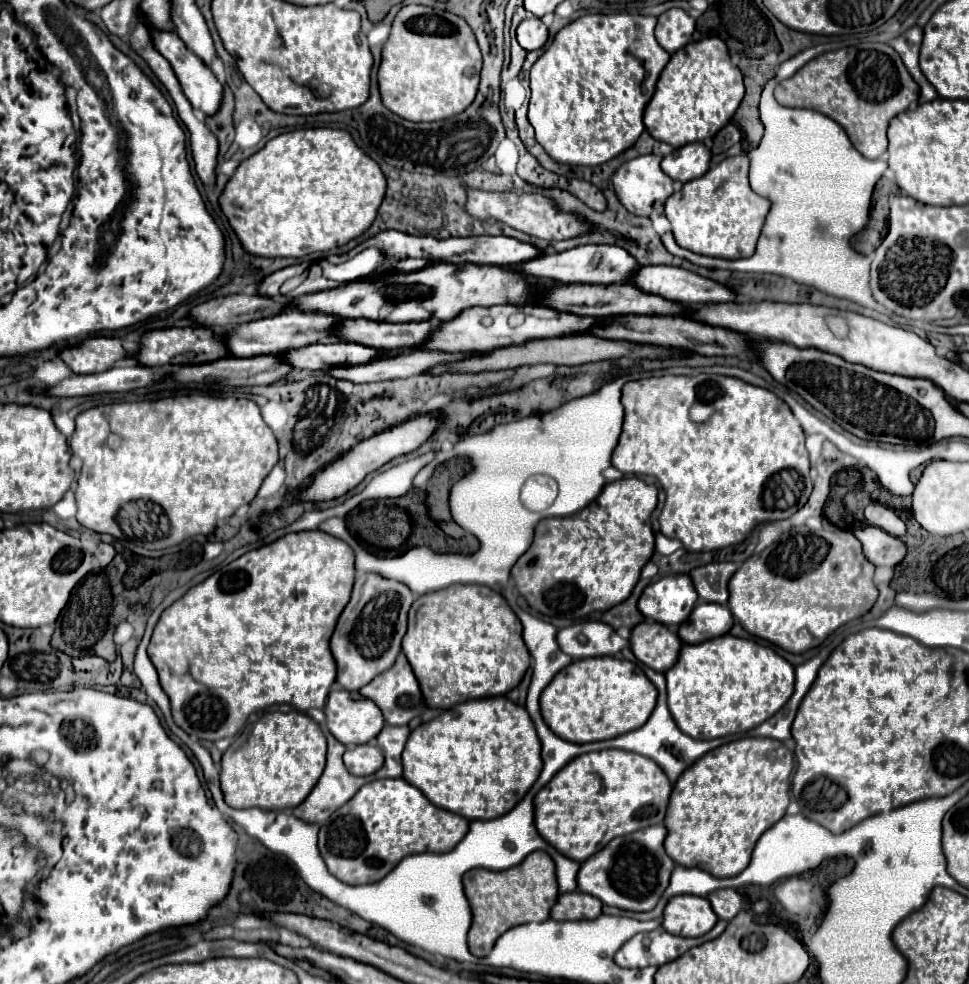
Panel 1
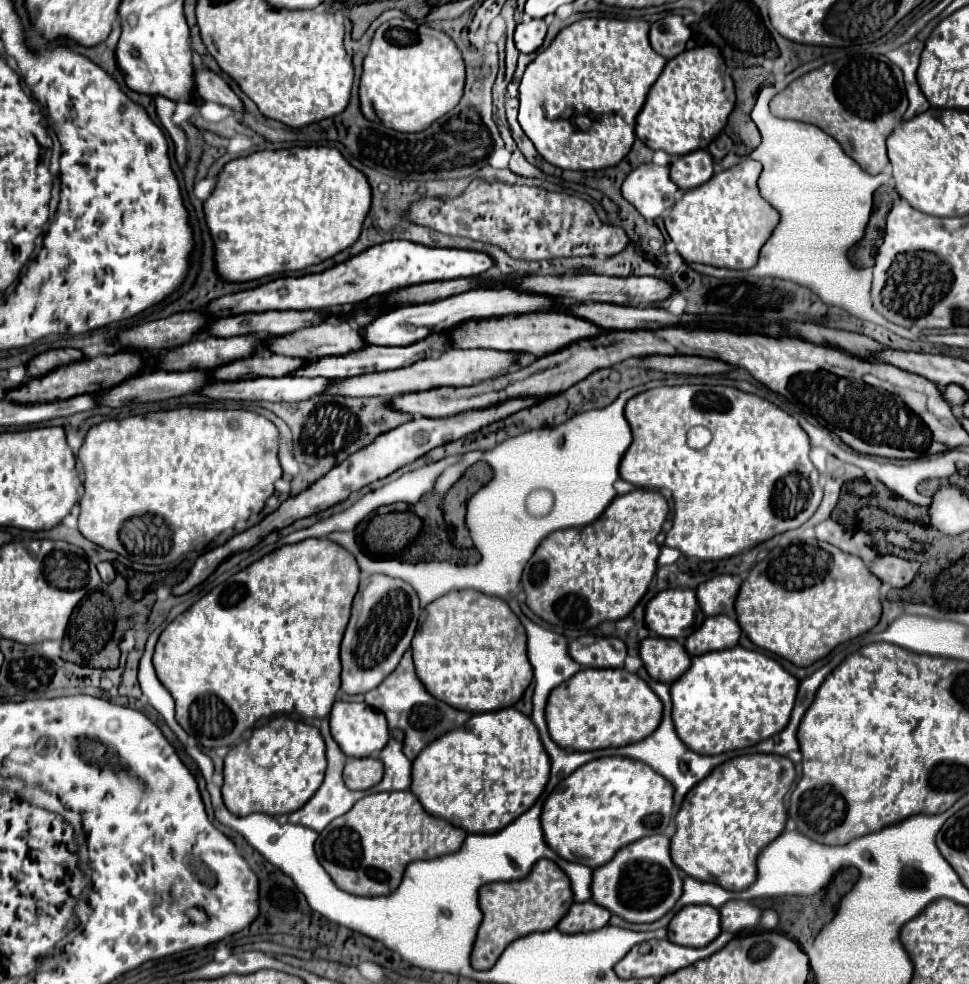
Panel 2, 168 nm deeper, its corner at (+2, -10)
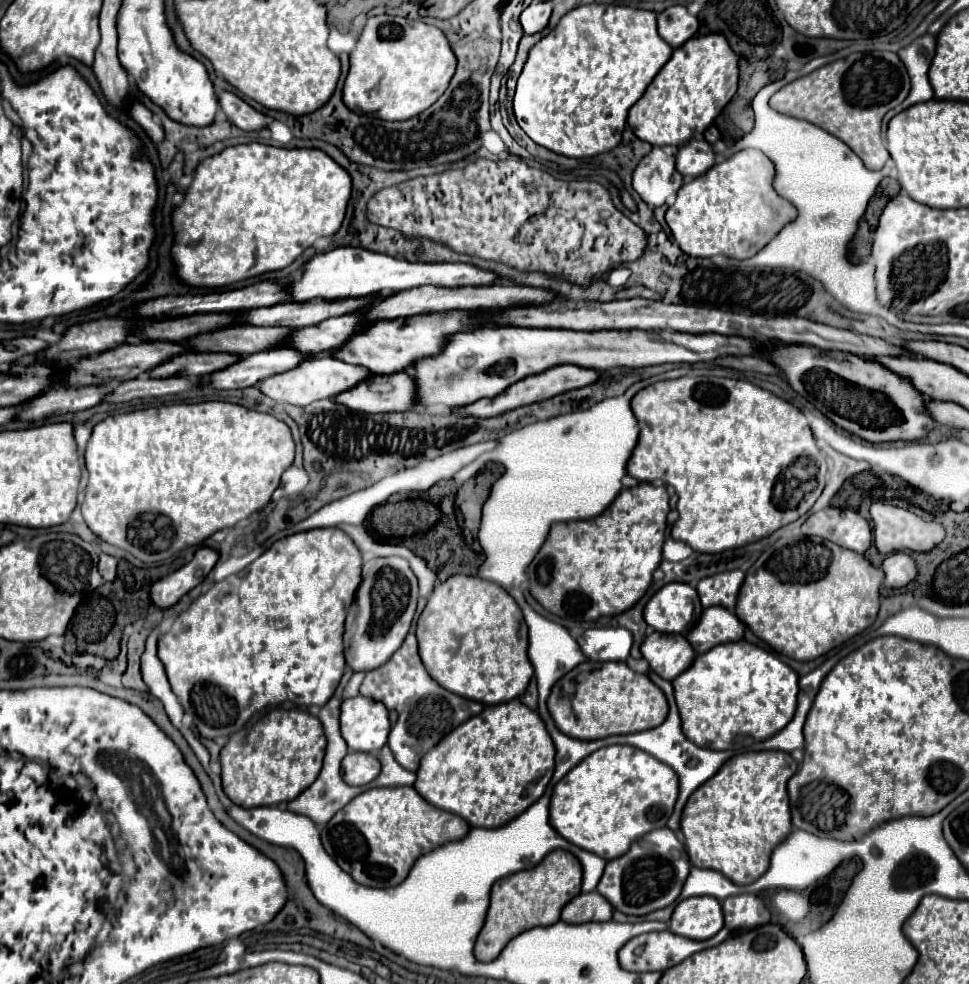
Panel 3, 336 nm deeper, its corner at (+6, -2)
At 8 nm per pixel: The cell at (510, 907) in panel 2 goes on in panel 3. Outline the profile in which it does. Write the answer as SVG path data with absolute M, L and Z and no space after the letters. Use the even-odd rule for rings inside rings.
M553 850L535 868L521 870L497 880L491 888L491 904L487 910L485 924L475 942L475 958L479 962L491 962L517 934L535 926L555 924L559 920L561 908L579 892L581 864L573 854L565 850Z

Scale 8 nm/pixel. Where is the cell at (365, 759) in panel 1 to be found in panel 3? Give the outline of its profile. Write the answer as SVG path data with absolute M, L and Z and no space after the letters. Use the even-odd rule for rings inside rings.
M349 752L343 758L341 768L343 768L343 780L349 786L365 786L377 778L381 764L379 764L379 758L375 754Z

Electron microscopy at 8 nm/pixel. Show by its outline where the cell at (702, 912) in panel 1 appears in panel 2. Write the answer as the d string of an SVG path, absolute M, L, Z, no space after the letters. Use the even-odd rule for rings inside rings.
M707 904L681 908L669 924L669 940L681 946L703 948L719 934L719 910Z

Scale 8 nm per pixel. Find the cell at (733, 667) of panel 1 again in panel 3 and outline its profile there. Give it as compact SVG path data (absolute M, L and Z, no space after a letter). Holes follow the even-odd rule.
M747 640L719 644L697 656L689 670L681 672L673 680L683 734L697 746L709 750L741 750L753 742L761 742L777 734L793 718L799 690L797 680L799 676L787 664L783 664L775 654L763 650L761 646L755 646Z

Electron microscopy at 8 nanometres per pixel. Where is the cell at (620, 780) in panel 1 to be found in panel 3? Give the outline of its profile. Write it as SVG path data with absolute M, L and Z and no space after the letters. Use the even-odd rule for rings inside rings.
M615 744L595 750L555 784L549 822L567 842L613 860L625 854L639 836L667 826L677 794L677 774L669 766L643 750Z

